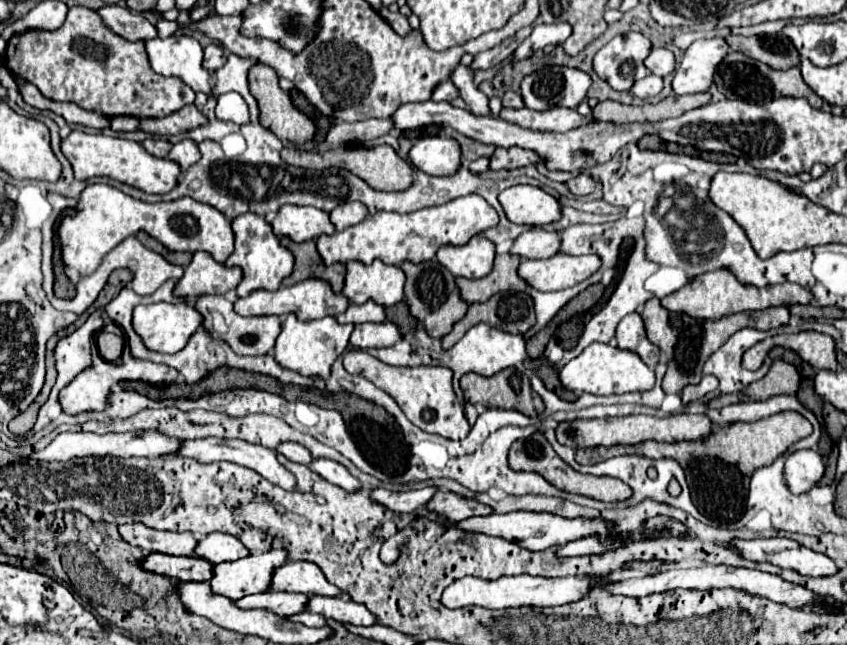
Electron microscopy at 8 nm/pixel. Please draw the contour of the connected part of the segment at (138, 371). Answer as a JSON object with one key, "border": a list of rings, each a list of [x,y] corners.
{"border":[[[93,345],[93,365],[85,371],[81,371],[61,393],[59,393],[59,403],[63,407],[65,413],[69,415],[81,415],[85,411],[103,411],[109,405],[109,397],[111,397],[111,385],[119,383],[119,381],[145,381],[151,385],[171,385],[177,381],[177,371],[171,369],[169,365],[157,365],[151,361],[139,361],[133,359],[129,355],[129,351],[125,349],[123,355],[117,361],[105,361],[103,357],[99,357],[99,351]]]}

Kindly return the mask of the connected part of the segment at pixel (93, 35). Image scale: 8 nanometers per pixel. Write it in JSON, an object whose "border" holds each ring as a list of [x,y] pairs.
{"border":[[[71,7],[63,27],[55,31],[29,29],[15,35],[7,45],[5,65],[23,81],[33,83],[47,99],[69,101],[105,117],[165,117],[195,99],[193,89],[179,77],[159,77],[151,69],[143,41],[131,43],[111,33],[87,7]]]}

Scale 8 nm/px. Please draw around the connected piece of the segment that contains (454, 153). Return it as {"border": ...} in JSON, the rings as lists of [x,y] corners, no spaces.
{"border":[[[421,137],[409,151],[413,167],[427,175],[449,177],[461,165],[461,151],[455,139],[447,137]]]}

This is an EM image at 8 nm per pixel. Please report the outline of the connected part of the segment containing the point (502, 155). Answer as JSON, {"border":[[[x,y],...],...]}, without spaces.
{"border":[[[497,147],[495,153],[491,155],[491,163],[489,169],[499,171],[499,169],[519,169],[519,167],[527,167],[533,163],[539,163],[539,155],[527,149],[519,149],[519,147]]]}

